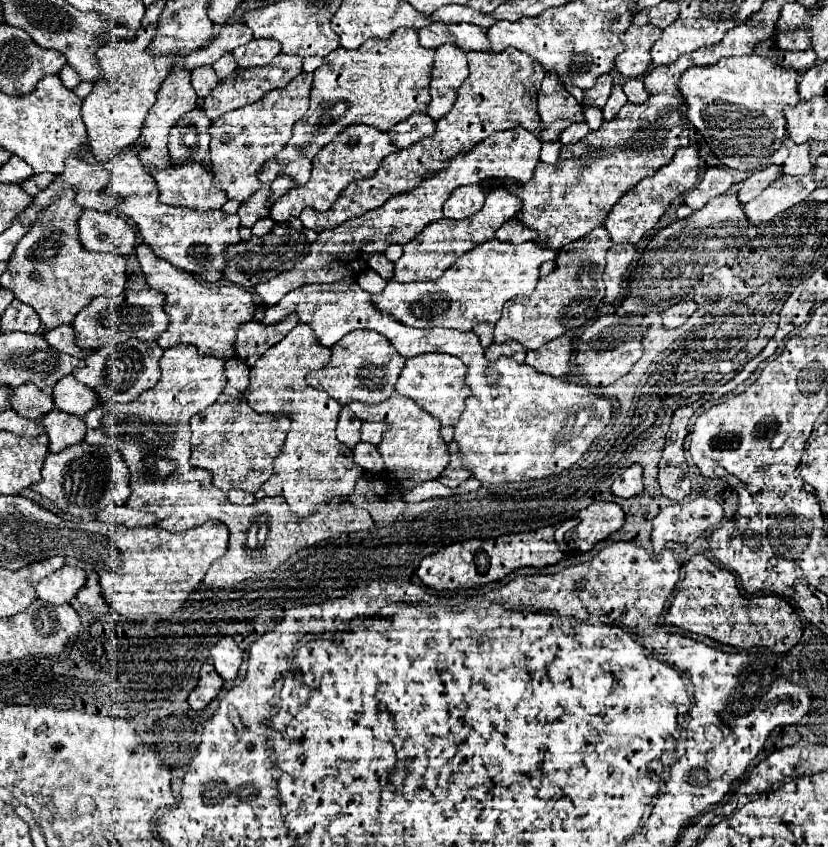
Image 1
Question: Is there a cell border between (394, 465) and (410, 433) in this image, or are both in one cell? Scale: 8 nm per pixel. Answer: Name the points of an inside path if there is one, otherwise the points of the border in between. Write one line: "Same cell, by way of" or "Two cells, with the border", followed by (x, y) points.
Same cell, by way of (409, 453)

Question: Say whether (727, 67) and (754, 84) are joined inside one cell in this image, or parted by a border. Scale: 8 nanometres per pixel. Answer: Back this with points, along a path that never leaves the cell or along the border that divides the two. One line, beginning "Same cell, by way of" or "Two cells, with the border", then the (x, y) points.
Same cell, by way of (729, 65)

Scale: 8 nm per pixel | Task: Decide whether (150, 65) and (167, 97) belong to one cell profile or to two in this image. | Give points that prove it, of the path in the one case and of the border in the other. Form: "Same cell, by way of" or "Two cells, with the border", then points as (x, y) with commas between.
Two cells, with the border (155, 103), (157, 93), (163, 81), (167, 78), (170, 68), (172, 68), (172, 62), (178, 56)

